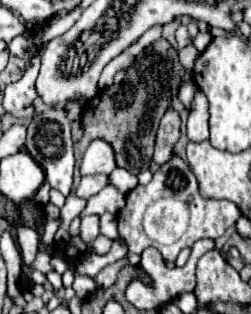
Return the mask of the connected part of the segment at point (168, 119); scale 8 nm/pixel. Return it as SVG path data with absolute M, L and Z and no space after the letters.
M169 109L161 119L161 125L157 131L155 153L153 153L153 161L157 165L163 165L173 157L173 147L179 141L179 137L181 137L181 117L175 109Z

